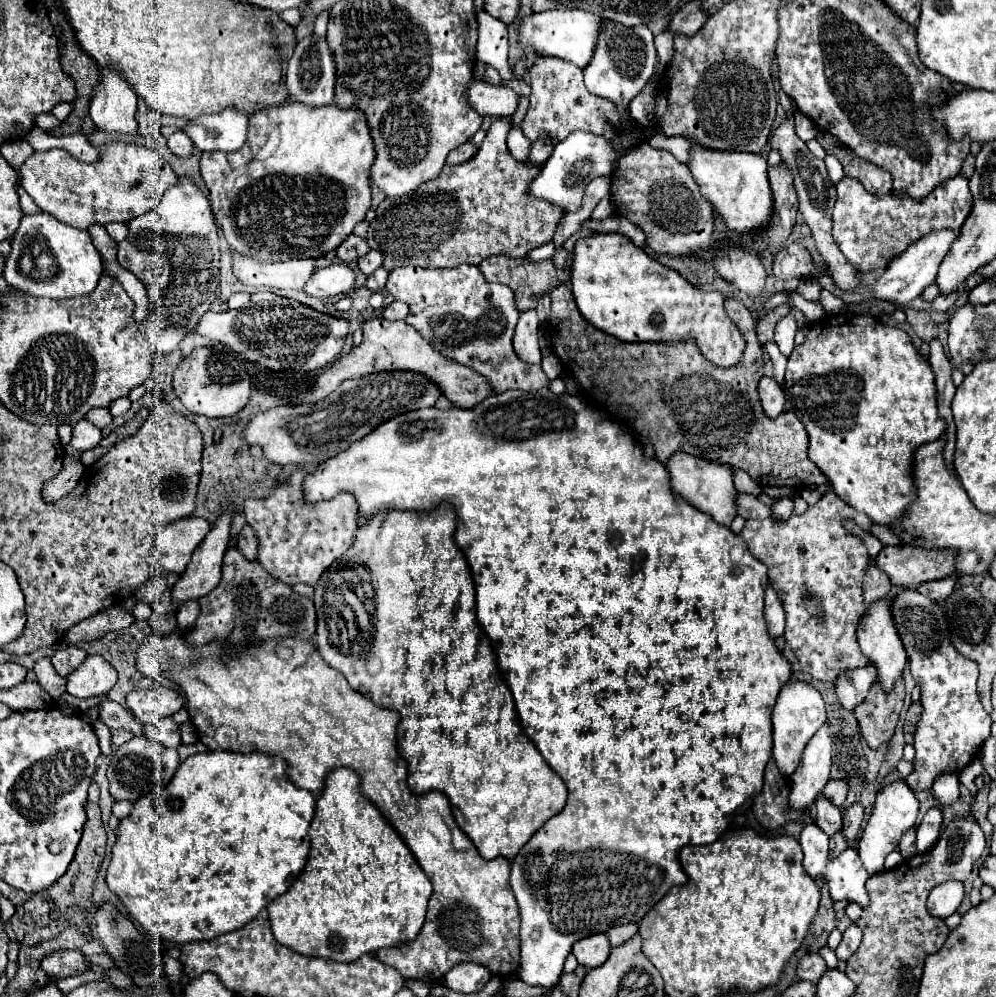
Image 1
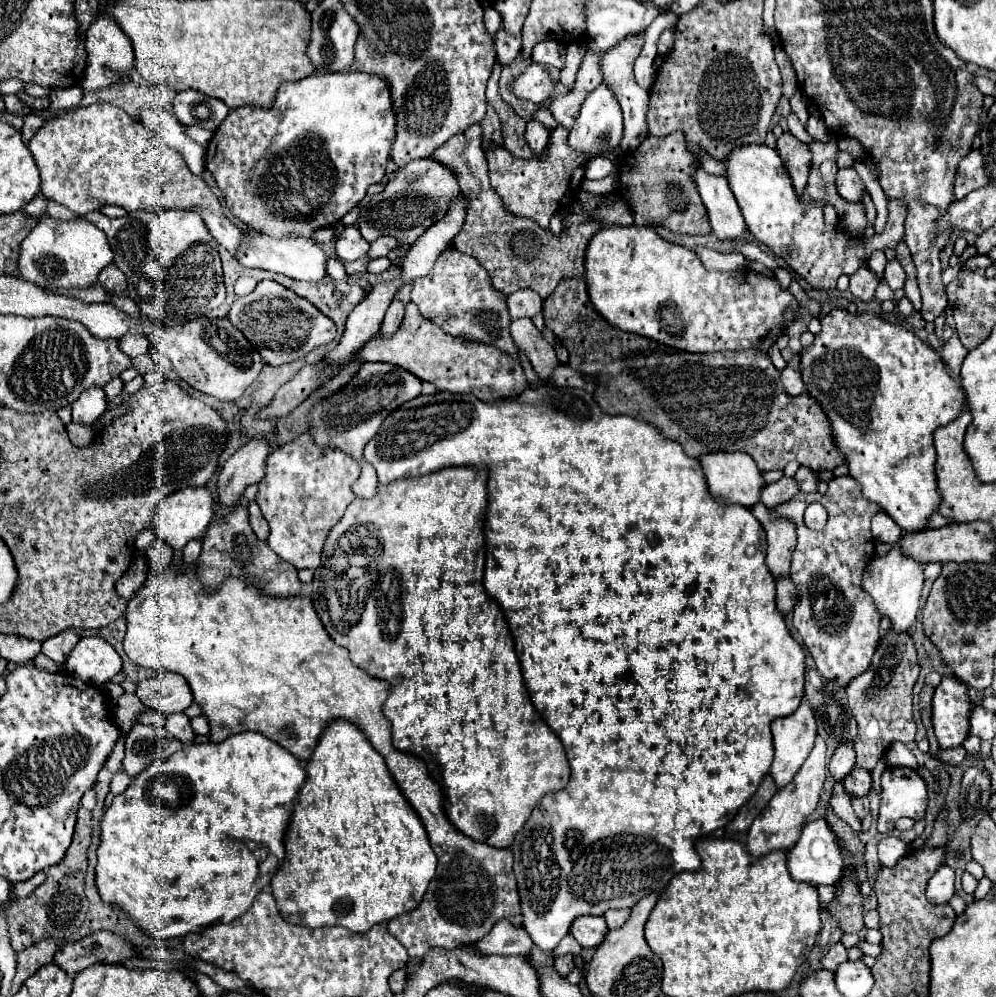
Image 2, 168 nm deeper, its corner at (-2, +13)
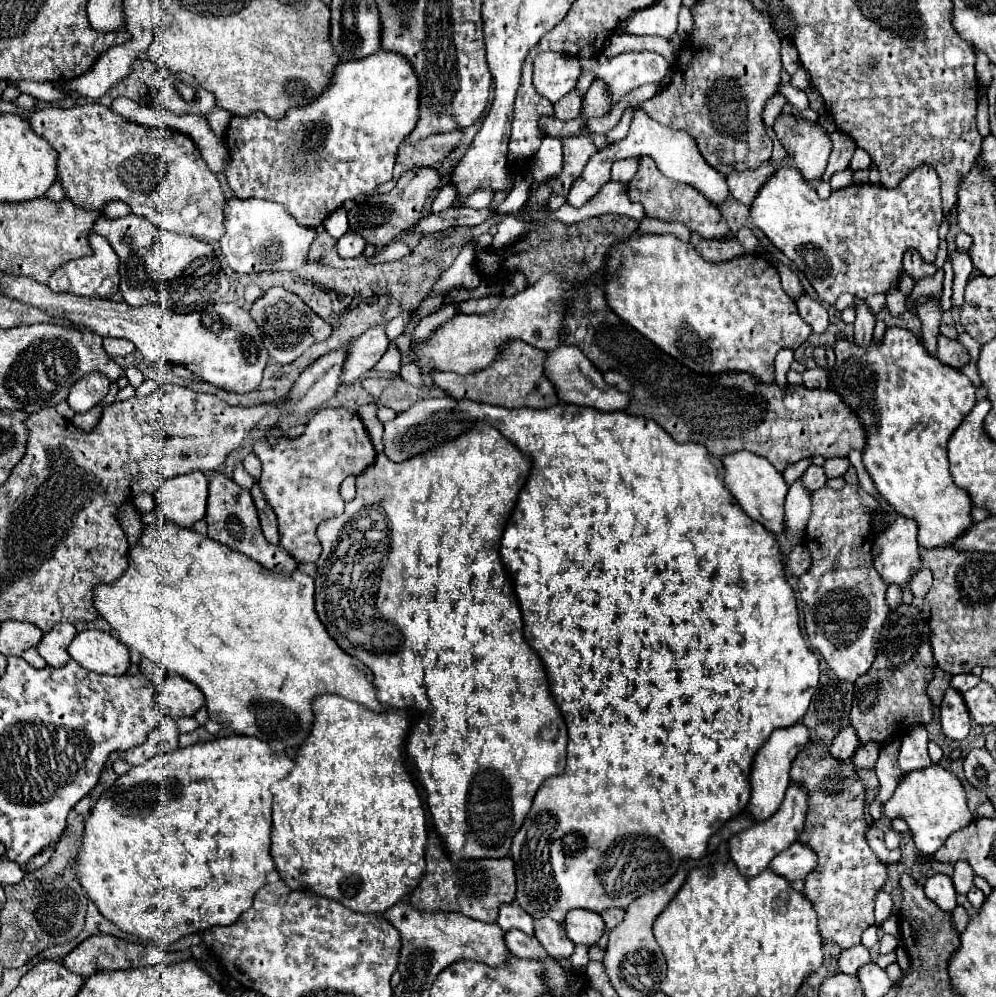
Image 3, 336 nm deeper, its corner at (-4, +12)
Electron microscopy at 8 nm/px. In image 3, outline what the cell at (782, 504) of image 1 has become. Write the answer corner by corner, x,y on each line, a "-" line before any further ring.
831,458
823,464
823,470
825,470
825,476
827,478
837,478
837,476
843,476
845,470
849,468
849,460
847,458

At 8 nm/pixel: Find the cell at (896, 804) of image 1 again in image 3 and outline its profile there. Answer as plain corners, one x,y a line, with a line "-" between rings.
931,764
929,768
901,776
895,794
885,802
883,812
889,820
903,818
909,824
915,846
923,854
935,854
943,846
949,834
961,830
971,822
971,814
967,810
967,798
961,788
961,782
957,780
955,774
951,774
939,764

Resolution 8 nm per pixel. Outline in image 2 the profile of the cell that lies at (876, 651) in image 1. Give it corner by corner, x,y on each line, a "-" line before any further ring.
897,543
885,555
875,553
863,573
863,587
873,597
879,613
887,615
897,631
909,631
919,611
919,599
923,589
923,563
907,557

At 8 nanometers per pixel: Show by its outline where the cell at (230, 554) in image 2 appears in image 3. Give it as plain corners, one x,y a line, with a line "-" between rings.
213,476
209,482
209,500
207,500
207,536
215,542
229,546
235,552
253,558
255,562
263,562
263,566
275,574
291,574
299,568
297,560
291,558
281,546
273,546
261,534
257,510
253,506
249,490
239,488
231,478

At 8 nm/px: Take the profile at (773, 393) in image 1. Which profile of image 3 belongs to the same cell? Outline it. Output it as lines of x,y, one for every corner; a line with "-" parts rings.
813,368
813,370
805,370
803,374
803,386
807,388
827,388
829,382
827,382
827,372
823,368

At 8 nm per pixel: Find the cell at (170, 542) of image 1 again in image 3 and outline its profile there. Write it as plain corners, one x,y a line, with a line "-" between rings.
201,472
183,474
163,482
157,496
153,496
155,512
167,516
181,528
193,528
197,520
205,518
209,496
209,480

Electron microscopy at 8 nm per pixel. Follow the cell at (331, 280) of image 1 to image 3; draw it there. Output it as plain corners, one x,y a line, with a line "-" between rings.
229,200
225,206
225,236
221,252
239,274
267,270
299,270
309,260
309,250
315,242
315,230
299,226
281,204
267,200

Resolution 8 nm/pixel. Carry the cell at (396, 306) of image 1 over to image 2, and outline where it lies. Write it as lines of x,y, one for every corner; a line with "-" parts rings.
393,301
383,317
383,323
381,323
381,329
379,329
379,335
383,337
391,337
395,335
395,331
399,329
401,321
403,321
403,315
405,315
405,305
401,301

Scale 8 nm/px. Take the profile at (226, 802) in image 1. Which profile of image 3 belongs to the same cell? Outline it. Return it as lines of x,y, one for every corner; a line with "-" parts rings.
225,736
213,742
197,742
187,748
177,748
169,754
157,754
151,760
147,760
141,766
131,768
125,776
119,776
115,786
101,796
93,810
91,816
85,820
85,834
83,834
83,844
79,850
79,868
77,868
77,878
79,884
85,888
87,896
97,904
99,912
117,924
121,930
135,934
139,938
153,942
161,947
165,947
187,934
195,934
213,926
229,926
233,924
249,906
253,904
253,896
259,888
267,884
267,874
273,872
275,862
269,852
271,848
271,806
273,806
273,794
271,786
277,784
279,780
287,778
293,770
293,760
285,752
275,752
267,742
253,738
253,736

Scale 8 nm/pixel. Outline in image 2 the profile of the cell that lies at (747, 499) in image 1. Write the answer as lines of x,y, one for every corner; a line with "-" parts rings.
781,477
777,483
769,483
763,487
761,491
761,501
767,507
777,507
781,503
791,501
791,497
795,497
799,493
799,485
795,481
795,477

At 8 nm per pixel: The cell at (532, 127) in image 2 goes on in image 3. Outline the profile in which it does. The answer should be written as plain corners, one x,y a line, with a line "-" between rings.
545,136
531,162
531,174
535,176
535,182
543,182
549,176
559,174
561,162
563,162
561,142
557,138

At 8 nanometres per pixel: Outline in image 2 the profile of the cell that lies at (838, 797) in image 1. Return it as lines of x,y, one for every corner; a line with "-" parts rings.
843,743
835,749
831,761
829,761
829,771
833,773
833,777
843,779
851,767
855,767
855,749
851,743

